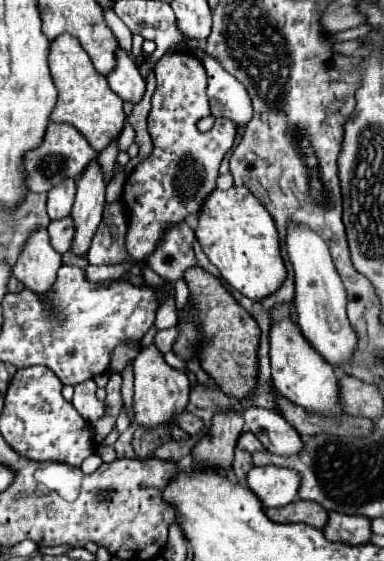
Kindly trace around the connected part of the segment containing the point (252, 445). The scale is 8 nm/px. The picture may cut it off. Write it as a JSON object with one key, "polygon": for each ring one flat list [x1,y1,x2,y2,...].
{"polygon":[[247,432,241,434,241,438,239,438,239,442,237,442,237,448,239,448,239,450,245,450,245,452,249,452,249,454,265,450,263,444,261,444,253,434,247,434]]}

